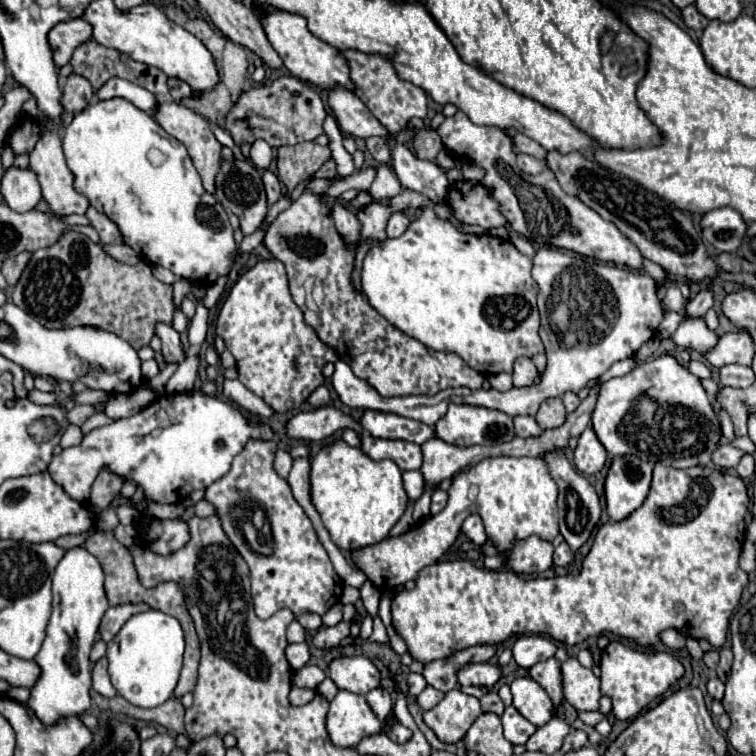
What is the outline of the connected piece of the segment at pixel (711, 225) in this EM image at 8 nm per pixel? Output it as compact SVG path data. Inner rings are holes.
M716 208L704 214L704 218L700 220L700 228L704 240L716 252L736 252L740 240L744 238L746 222L732 208Z

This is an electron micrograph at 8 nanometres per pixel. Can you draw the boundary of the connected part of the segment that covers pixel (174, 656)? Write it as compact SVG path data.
M146 610L134 614L108 644L108 674L116 692L128 702L142 708L156 708L174 694L182 670L182 656L184 632L180 622L160 610Z

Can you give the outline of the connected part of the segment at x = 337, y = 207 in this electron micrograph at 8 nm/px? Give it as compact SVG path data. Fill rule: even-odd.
M334 200L332 218L336 222L338 232L348 240L348 244L356 244L360 236L360 222L356 218L356 212L350 212L346 206L342 206L340 200Z

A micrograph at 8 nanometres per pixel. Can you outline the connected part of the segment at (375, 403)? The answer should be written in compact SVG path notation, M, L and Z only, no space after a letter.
M540 248L532 262L532 278L540 288L540 336L548 356L548 366L546 372L540 376L540 384L526 388L513 387L508 392L500 392L494 388L446 388L436 396L422 394L384 398L368 382L360 380L346 362L338 360L334 364L332 386L340 400L350 408L396 414L432 426L446 414L450 402L494 408L508 416L536 416L544 400L562 398L564 392L578 394L582 388L588 386L588 382L604 374L614 362L634 356L642 344L654 338L664 312L656 296L656 282L646 272L632 272L628 268L602 264L574 252L558 252L556 248Z

